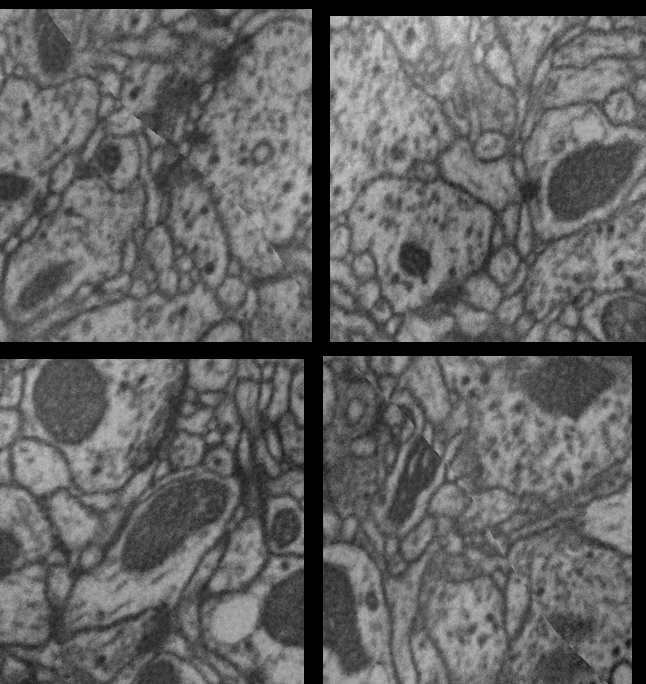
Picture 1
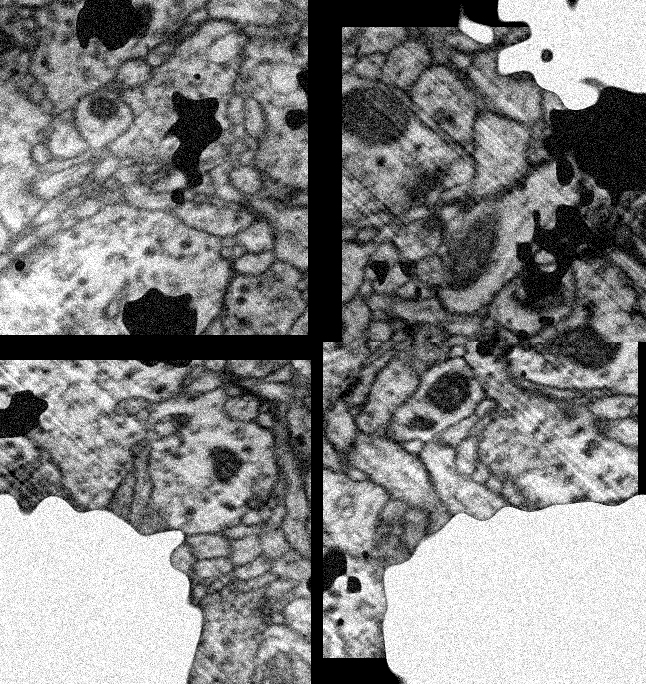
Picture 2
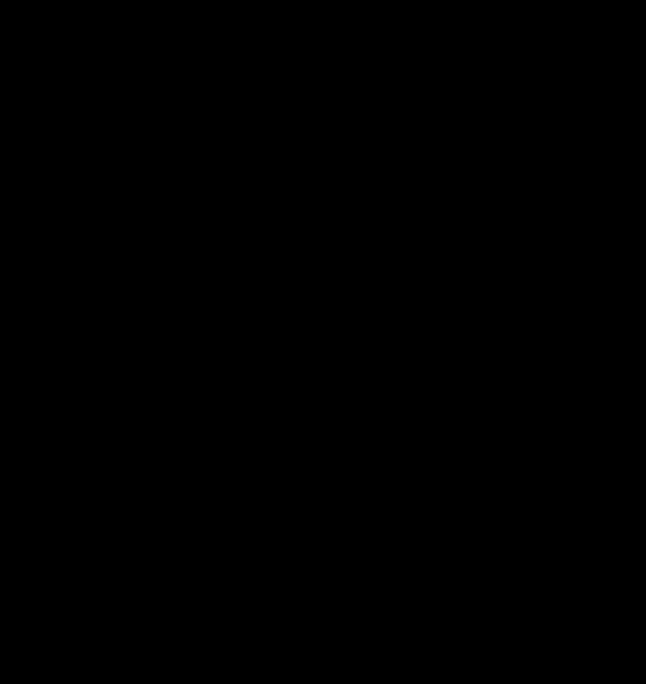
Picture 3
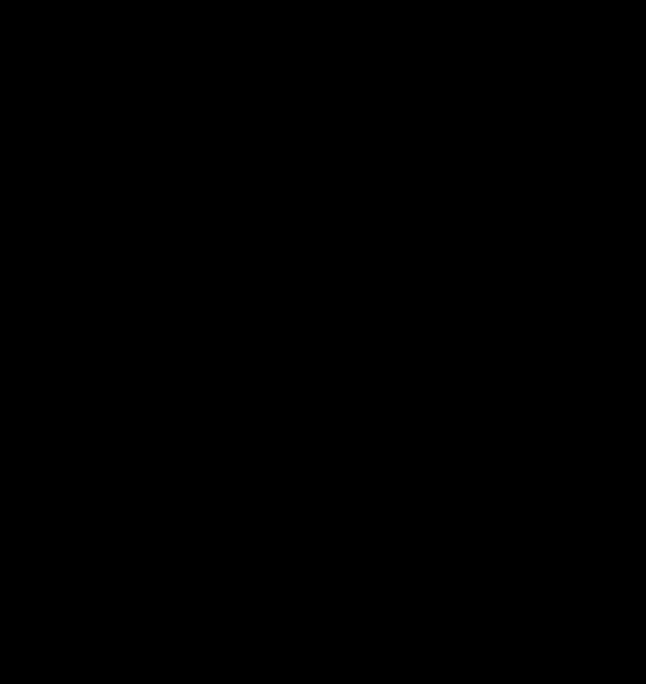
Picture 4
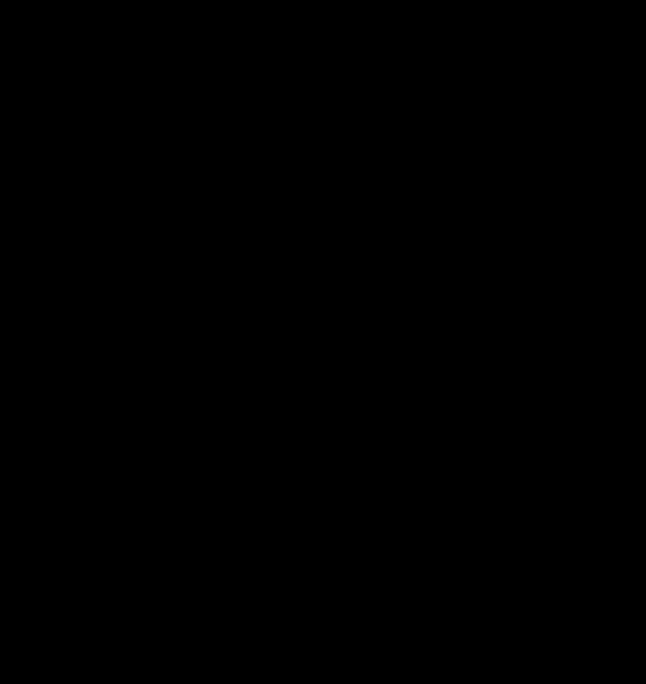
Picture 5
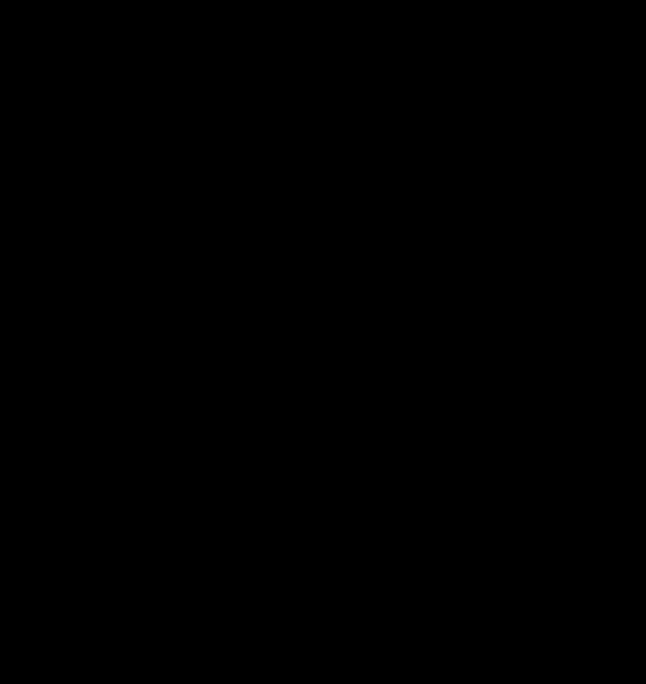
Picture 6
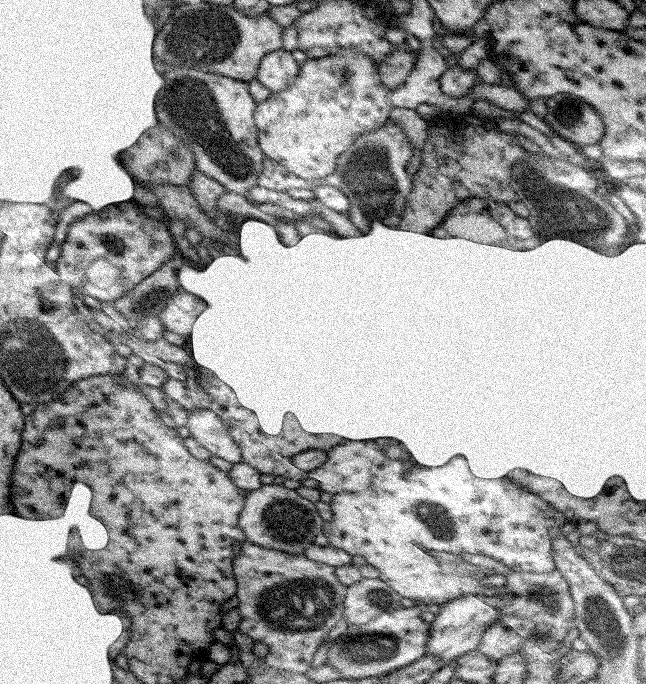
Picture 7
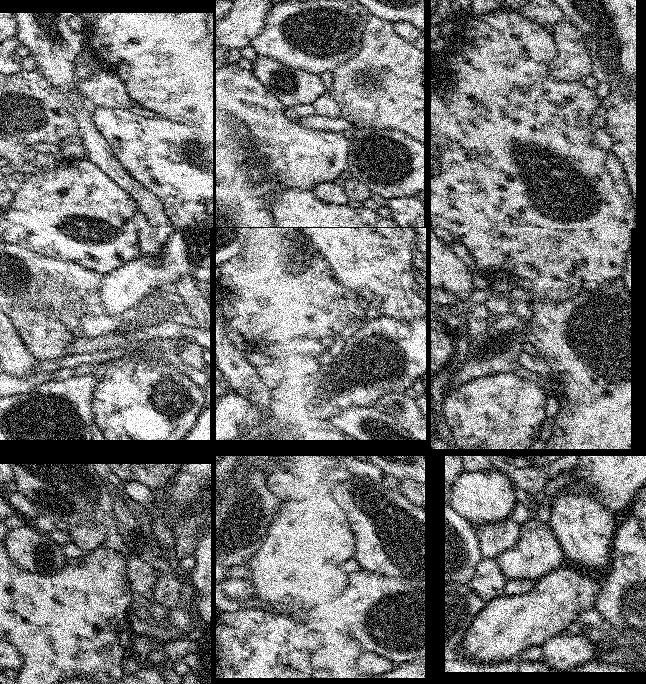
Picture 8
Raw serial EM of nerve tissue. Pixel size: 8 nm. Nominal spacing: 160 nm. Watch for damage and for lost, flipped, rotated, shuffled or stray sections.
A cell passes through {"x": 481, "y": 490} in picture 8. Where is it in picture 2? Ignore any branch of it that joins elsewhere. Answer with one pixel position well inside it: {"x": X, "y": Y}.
{"x": 500, "y": 160}

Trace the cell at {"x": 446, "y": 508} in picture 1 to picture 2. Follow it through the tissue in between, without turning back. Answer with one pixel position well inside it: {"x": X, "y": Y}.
{"x": 472, "y": 506}

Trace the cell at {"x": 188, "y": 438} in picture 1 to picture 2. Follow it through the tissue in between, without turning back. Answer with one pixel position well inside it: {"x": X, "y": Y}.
{"x": 422, "y": 239}

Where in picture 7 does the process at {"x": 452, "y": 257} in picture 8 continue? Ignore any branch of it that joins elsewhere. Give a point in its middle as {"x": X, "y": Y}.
{"x": 206, "y": 427}

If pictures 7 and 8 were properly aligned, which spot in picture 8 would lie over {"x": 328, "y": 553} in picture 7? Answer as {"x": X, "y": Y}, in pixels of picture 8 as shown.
{"x": 338, "y": 129}

